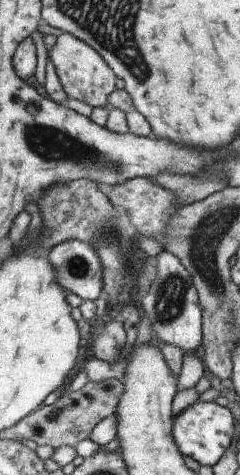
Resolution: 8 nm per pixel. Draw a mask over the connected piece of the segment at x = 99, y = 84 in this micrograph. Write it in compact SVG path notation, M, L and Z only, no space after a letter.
M63 33L56 37L55 44L47 51L46 55L53 64L67 98L77 99L92 108L109 106L108 95L116 89L116 77L94 49L91 49L80 39Z

